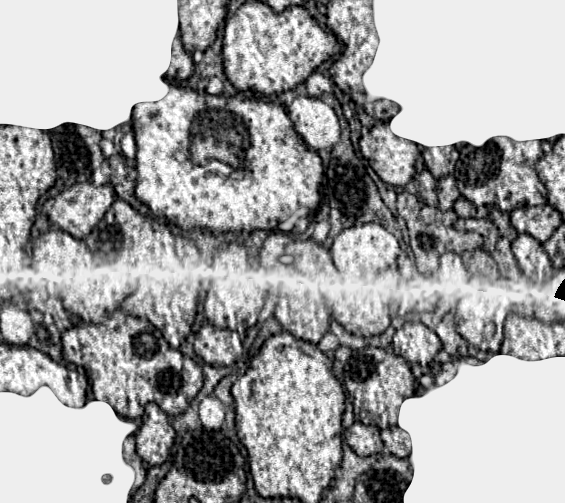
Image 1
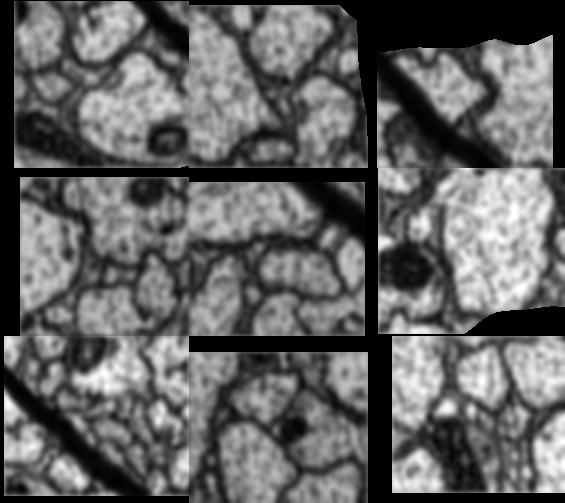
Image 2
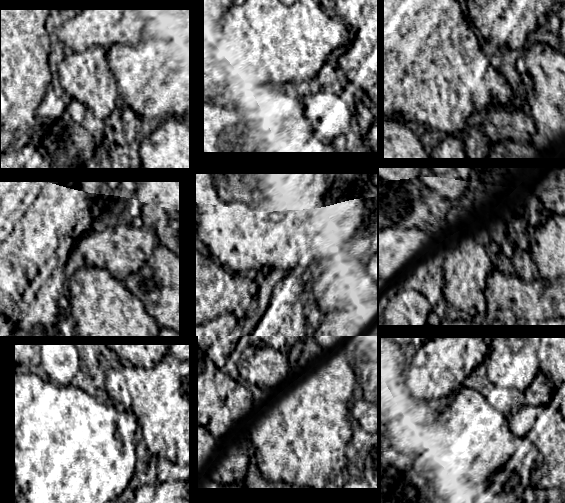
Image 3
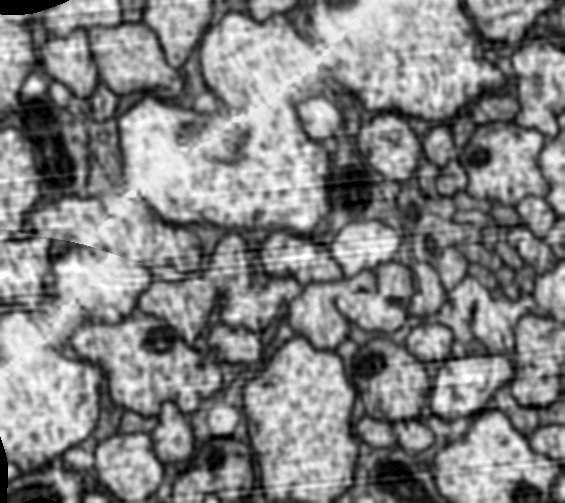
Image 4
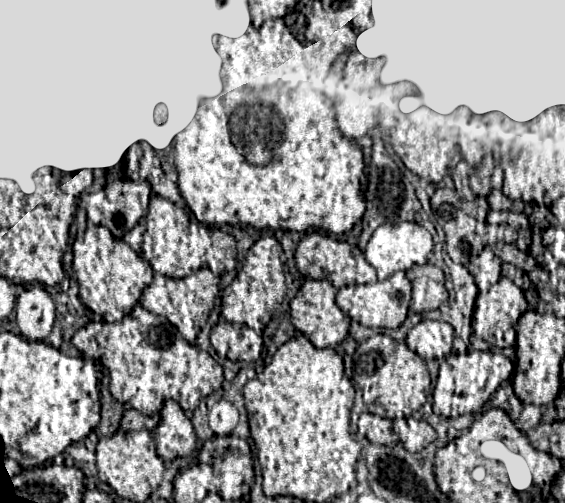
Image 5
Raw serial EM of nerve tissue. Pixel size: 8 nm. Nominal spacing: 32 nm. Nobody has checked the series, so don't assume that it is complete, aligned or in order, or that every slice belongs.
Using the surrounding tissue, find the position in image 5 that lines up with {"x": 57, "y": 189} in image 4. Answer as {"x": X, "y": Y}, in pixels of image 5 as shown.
{"x": 110, "y": 172}

